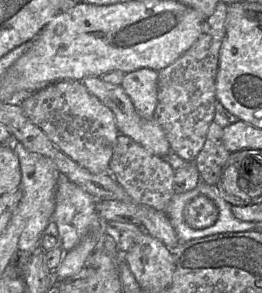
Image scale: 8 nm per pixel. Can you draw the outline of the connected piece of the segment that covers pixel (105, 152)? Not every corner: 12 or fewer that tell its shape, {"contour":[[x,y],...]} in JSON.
{"contour":[[81,81],[31,94],[25,115],[71,160],[109,173],[120,132]]}

